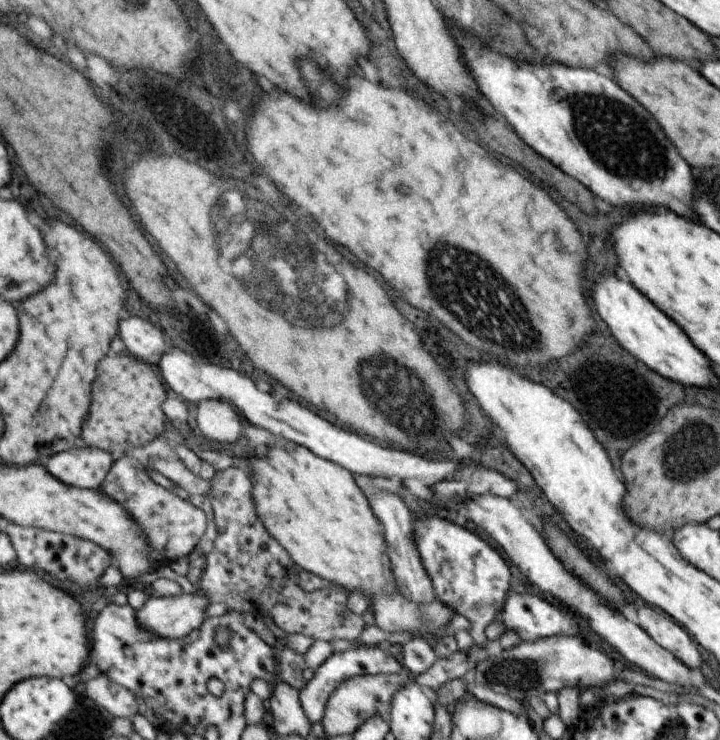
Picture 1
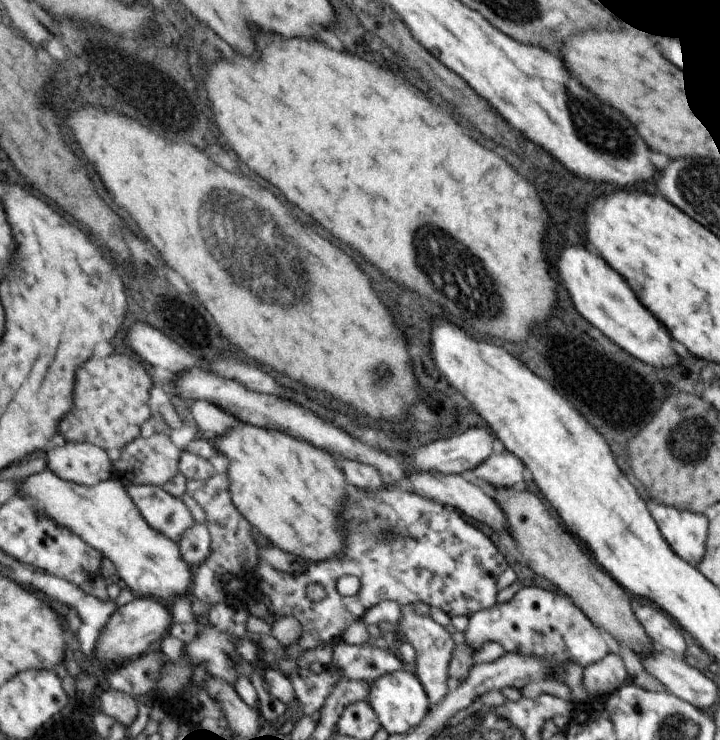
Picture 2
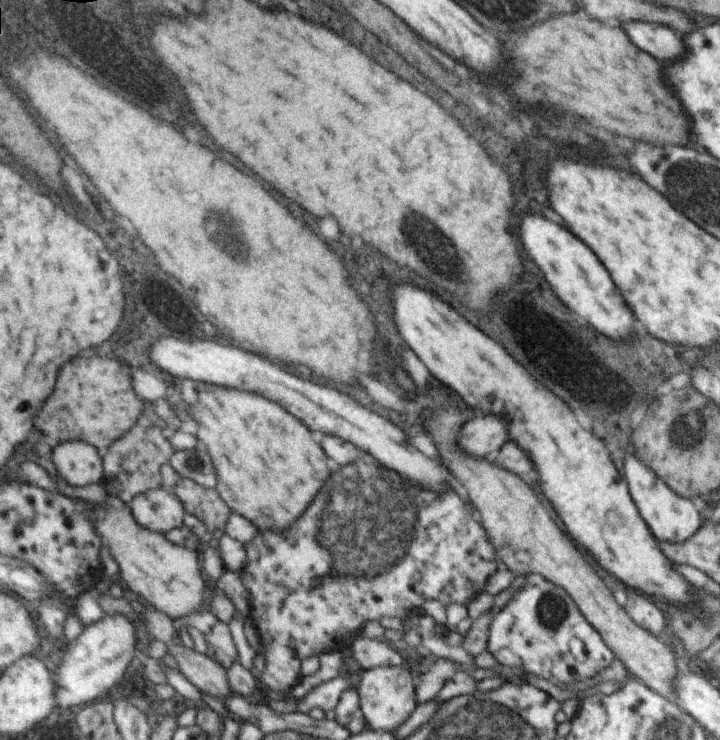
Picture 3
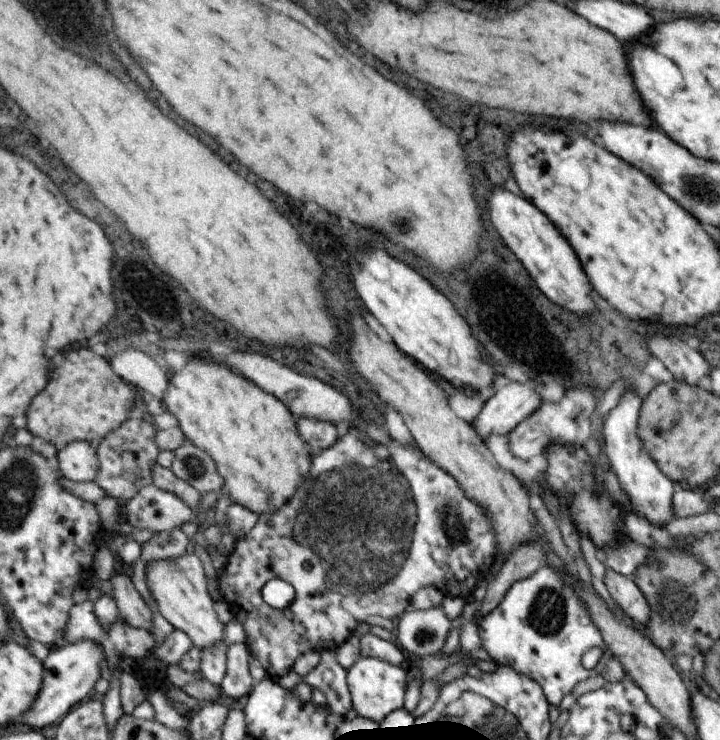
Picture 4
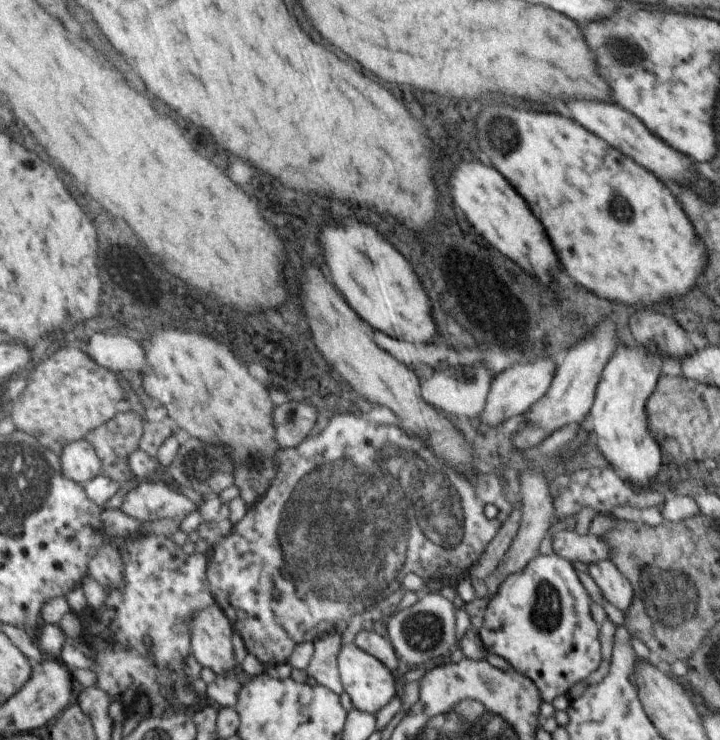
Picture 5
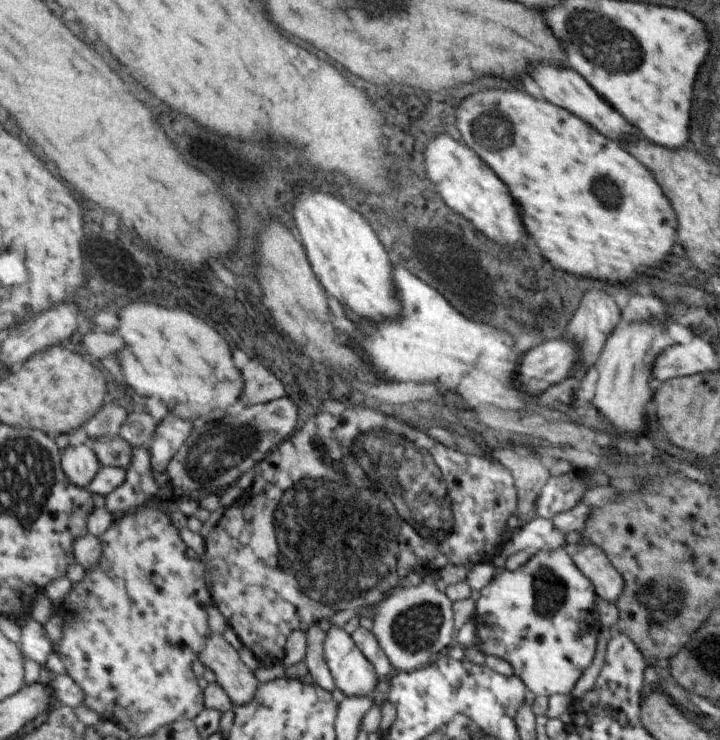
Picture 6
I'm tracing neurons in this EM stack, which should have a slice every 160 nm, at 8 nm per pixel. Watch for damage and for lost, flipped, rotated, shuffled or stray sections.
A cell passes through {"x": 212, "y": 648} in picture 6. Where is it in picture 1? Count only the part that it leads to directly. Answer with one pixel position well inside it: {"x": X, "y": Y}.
{"x": 29, "y": 497}

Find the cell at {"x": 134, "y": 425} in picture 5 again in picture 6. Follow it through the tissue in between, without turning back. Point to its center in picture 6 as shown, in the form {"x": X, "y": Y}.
{"x": 109, "y": 422}

